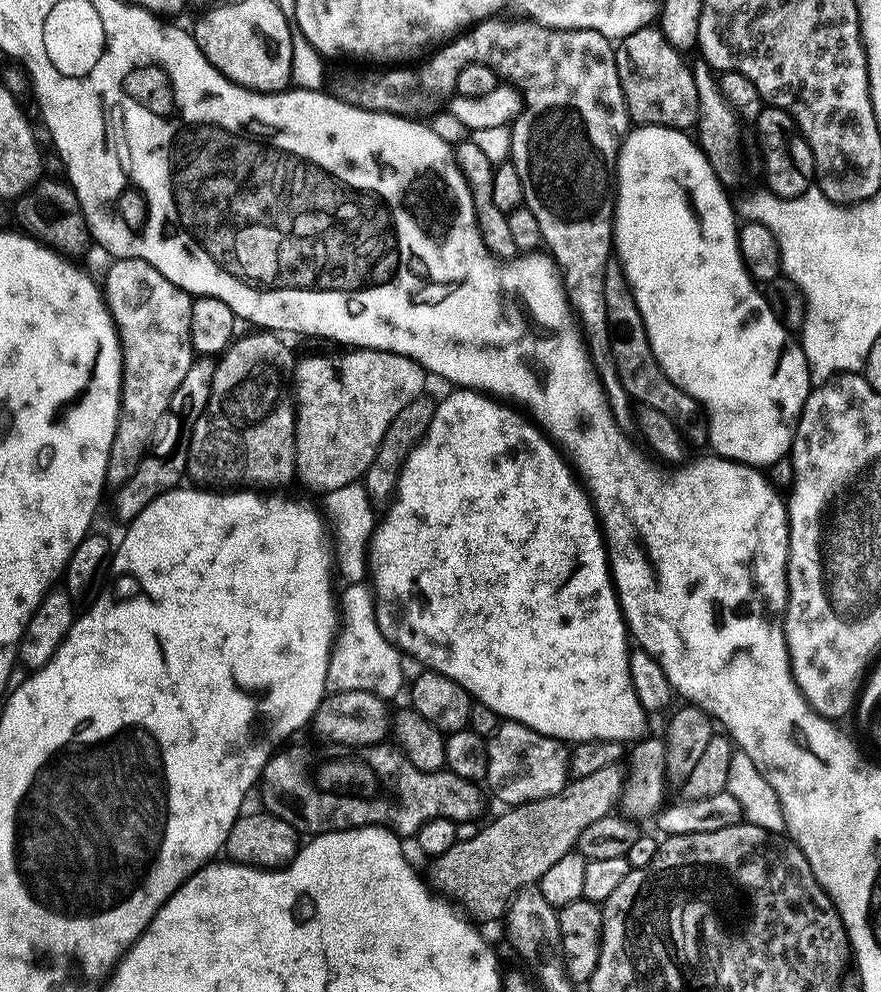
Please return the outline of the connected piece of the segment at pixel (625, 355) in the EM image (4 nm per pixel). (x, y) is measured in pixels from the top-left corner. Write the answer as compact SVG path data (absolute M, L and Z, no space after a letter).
M608 266L604 270L604 300L610 341L612 340L612 364L616 367L616 376L620 379L621 386L633 396L636 404L654 406L654 410L666 414L666 418L675 420L677 425L690 423L696 412L698 416L696 400L674 386L674 382L666 378L662 366L658 366L658 358L654 358L654 350L650 350L646 326L619 267Z

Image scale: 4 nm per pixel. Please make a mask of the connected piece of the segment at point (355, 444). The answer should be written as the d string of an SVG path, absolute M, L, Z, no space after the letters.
M357 348L340 352L342 353L338 356L308 356L305 360L297 359L294 364L294 371L290 376L291 383L294 385L294 409L296 412L295 479L301 480L310 491L321 492L321 494L327 494L339 487L359 481L363 477L364 471L370 466L370 462L374 462L374 458L378 454L378 446L382 442L382 434L386 434L386 426L390 426L394 414L398 414L398 410L402 410L402 406L414 402L414 398L418 398L425 391L425 369L421 368L419 362L412 359L411 356L403 356L397 352L380 352L377 348Z

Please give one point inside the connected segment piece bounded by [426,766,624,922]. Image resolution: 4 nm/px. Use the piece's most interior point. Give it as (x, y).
(482, 874)

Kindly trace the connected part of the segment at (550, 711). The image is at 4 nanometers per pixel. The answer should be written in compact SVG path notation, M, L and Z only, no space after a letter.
M452 390L452 393L443 401L437 403L434 410L434 418L430 422L428 429L420 437L419 444L409 452L404 459L404 464L400 468L400 479L396 482L396 491L387 505L388 513L384 517L379 517L378 523L372 532L371 541L367 547L367 571L370 573L370 589L374 597L376 608L376 621L382 630L382 634L391 644L395 644L401 653L409 652L412 656L417 656L420 660L425 660L427 667L433 672L440 672L444 676L449 676L454 682L458 682L472 697L473 701L490 706L505 721L525 724L542 734L552 736L561 742L579 742L581 740L618 740L621 742L632 742L637 738L643 737L644 718L646 711L639 704L632 689L631 675L628 673L628 656L630 651L630 636L626 631L624 614L620 610L620 602L616 598L616 590L612 586L612 577L608 571L608 558L603 543L602 533L594 513L588 493L578 483L573 469L565 462L555 444L540 431L539 427L527 415L521 414L515 407L505 406L499 399L487 394L481 394L475 390Z

